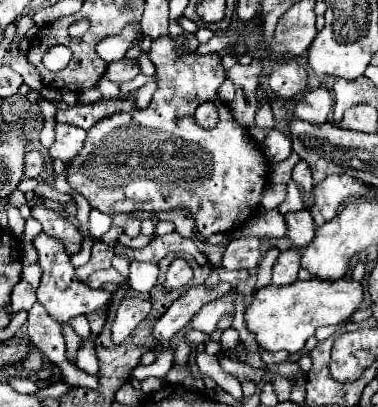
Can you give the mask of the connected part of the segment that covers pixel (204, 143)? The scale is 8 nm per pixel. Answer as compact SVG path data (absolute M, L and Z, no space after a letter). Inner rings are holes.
M162 35L158 39L152 41L152 49L150 49L150 61L154 63L156 67L156 93L152 95L152 103L146 107L146 109L134 109L130 113L114 113L106 119L100 119L98 123L94 123L94 127L88 131L88 137L86 137L86 143L82 147L82 151L70 161L68 165L68 185L72 187L74 193L80 193L82 197L86 197L86 201L92 205L92 207L98 207L102 213L108 213L108 215L116 215L116 213L132 213L132 211L172 211L176 207L186 207L192 217L196 219L198 223L198 231L200 231L200 237L202 239L208 239L210 235L214 233L230 233L234 229L238 229L260 205L260 195L268 183L268 161L264 157L264 151L258 147L258 143L254 143L250 139L250 135L246 133L246 129L232 117L230 113L230 107L226 103L222 103L218 99L218 87L222 85L224 81L224 69L222 69L222 57L218 53L208 53L208 55L198 55L196 51L188 51L186 55L180 55L182 49L186 45L186 35L178 35L178 37L172 37L172 35ZM198 101L212 101L218 109L218 125L212 127L212 129L204 129L204 127L198 127L196 119L194 119L194 111L198 107Z

